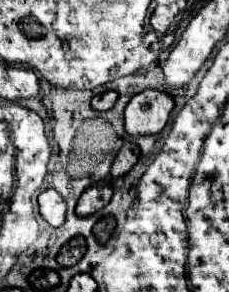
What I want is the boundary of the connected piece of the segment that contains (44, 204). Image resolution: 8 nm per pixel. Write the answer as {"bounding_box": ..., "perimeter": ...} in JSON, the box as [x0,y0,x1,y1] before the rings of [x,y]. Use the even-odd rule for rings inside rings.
{"bounding_box":[39,188,65,226],"perimeter":[[[53,188],[39,194],[39,212],[51,226],[61,226],[65,222],[65,202]]]}

